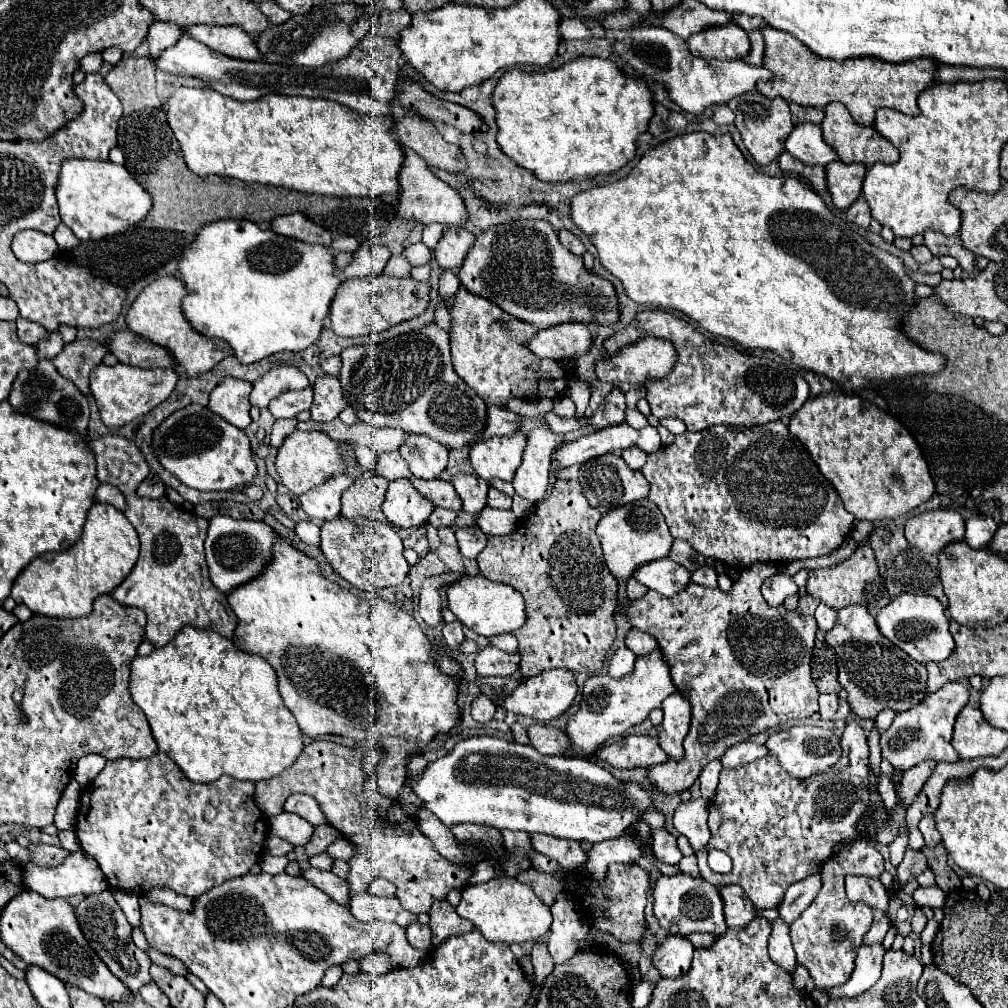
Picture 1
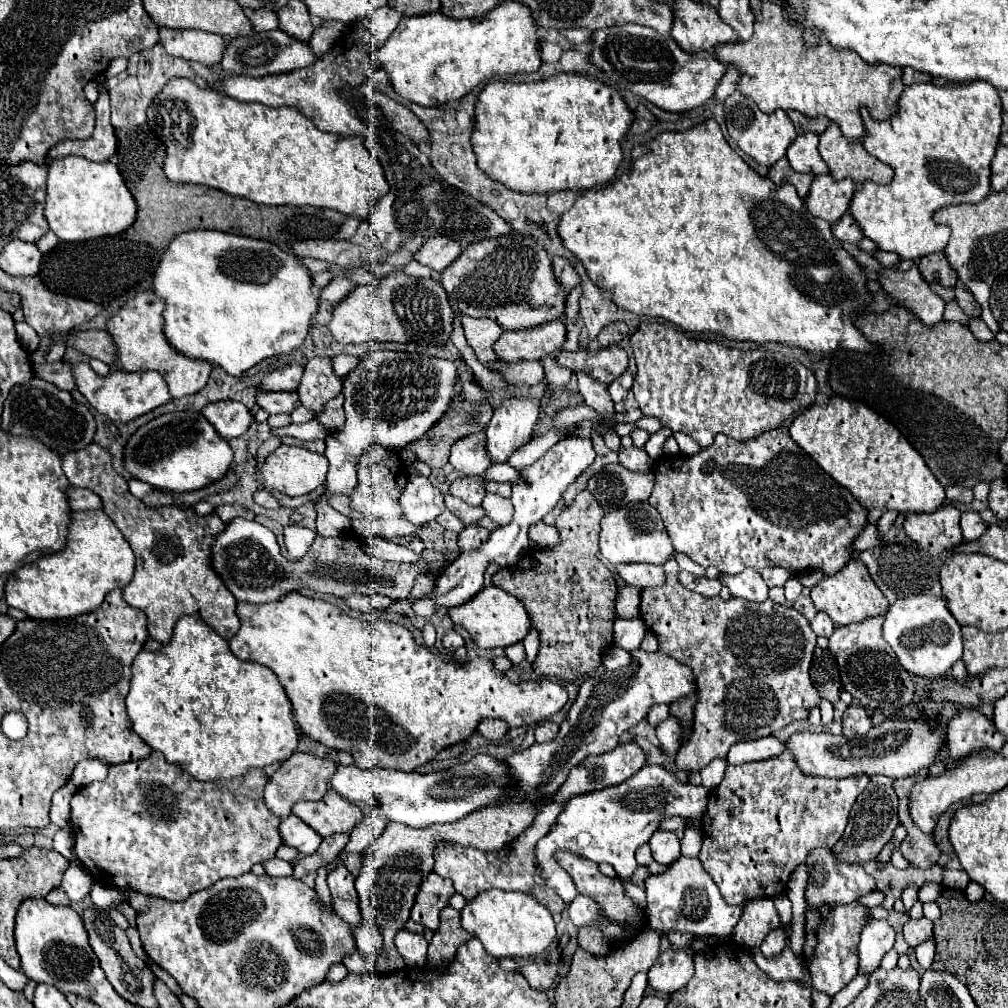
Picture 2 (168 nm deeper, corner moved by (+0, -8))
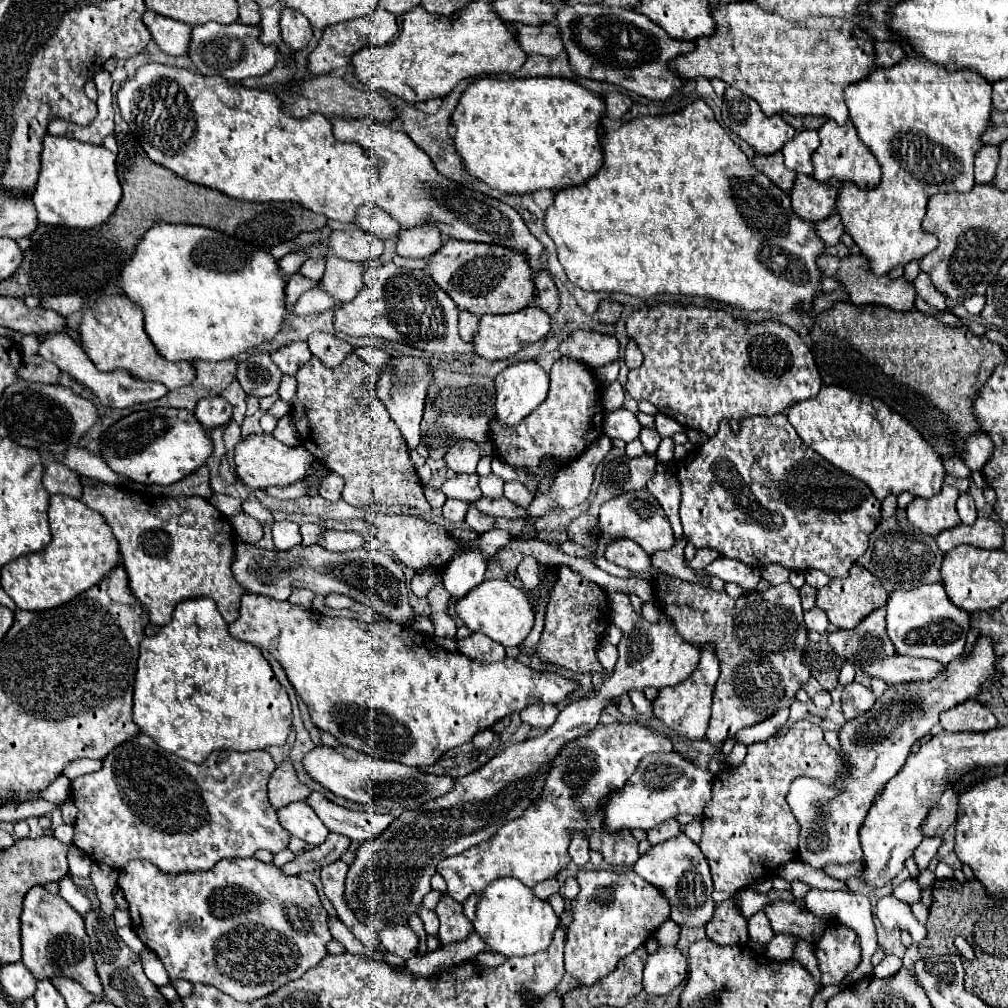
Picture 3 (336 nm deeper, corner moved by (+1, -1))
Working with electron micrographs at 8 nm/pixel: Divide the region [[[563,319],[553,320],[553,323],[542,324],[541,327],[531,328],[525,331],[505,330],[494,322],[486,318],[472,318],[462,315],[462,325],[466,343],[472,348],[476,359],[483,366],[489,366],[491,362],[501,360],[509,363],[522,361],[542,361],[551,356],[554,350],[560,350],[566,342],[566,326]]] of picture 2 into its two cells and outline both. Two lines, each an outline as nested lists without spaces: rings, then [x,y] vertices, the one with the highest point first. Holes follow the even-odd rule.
[[[462,315],[462,325],[466,343],[472,348],[480,364],[488,367],[491,362],[496,362],[499,358],[494,351],[494,345],[502,336],[503,328],[494,320],[466,315]]]
[[[563,319],[525,331],[503,331],[494,345],[499,360],[509,363],[542,361],[560,350],[566,342],[566,326]]]

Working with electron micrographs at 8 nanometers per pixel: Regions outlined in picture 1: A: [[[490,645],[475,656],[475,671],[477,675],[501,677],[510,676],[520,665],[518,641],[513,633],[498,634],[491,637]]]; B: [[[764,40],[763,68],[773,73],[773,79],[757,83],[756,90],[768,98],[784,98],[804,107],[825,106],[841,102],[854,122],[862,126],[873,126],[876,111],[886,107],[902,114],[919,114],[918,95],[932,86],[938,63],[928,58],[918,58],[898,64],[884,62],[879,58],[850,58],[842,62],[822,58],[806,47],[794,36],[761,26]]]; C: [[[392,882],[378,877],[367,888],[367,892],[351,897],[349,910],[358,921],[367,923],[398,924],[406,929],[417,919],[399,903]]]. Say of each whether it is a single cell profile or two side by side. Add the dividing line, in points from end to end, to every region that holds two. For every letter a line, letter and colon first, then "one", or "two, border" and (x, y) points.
A: two, border (490, 643), (508, 652), (517, 651)
B: one
C: two, border (367, 892), (376, 896), (395, 896)

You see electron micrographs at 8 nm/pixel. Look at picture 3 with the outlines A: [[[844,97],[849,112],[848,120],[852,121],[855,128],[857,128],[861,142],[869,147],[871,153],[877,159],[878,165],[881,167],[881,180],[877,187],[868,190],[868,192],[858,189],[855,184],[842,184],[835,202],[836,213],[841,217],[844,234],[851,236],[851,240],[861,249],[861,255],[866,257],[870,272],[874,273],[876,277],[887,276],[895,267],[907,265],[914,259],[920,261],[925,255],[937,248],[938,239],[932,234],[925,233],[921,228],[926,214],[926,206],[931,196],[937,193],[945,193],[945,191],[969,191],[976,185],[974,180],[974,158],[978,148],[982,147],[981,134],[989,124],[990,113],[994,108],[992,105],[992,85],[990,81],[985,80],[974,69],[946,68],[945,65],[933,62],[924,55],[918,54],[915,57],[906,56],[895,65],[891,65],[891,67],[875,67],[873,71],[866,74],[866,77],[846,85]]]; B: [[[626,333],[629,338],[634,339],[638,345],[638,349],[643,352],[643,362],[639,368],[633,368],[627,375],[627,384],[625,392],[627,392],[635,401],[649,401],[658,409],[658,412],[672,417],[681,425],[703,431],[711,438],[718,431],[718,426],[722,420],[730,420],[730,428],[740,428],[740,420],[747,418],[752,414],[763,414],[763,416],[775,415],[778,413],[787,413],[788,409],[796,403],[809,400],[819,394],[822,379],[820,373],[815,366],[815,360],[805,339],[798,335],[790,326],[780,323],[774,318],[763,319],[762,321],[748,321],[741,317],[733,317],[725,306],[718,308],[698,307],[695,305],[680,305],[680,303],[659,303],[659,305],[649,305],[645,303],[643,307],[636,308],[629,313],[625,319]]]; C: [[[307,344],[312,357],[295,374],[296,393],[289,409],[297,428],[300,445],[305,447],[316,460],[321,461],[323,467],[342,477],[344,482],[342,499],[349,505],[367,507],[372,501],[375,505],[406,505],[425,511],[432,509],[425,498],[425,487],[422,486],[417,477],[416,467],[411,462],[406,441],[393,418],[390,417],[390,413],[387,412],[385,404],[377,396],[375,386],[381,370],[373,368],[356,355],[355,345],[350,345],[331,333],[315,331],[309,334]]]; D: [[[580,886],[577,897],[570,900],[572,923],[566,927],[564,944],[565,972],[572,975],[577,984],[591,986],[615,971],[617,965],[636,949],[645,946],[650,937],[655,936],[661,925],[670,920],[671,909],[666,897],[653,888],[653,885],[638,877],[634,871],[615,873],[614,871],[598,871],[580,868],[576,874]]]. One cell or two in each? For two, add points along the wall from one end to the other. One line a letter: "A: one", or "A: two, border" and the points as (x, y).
A: one
B: one
C: two, border (353, 352), (349, 352), (335, 366), (331, 367), (327, 366), (316, 356), (312, 356)
D: one

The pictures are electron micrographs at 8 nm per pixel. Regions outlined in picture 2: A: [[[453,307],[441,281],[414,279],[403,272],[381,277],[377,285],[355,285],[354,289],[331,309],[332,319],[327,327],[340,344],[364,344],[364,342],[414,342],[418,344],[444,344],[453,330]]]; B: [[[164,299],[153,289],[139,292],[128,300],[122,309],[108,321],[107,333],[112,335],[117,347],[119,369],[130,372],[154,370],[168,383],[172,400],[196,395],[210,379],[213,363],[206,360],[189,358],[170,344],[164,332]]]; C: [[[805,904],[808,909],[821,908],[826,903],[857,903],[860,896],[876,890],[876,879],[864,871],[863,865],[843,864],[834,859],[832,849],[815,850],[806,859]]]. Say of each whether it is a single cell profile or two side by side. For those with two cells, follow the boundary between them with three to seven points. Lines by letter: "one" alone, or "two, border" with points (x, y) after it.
A: one
B: one
C: one

